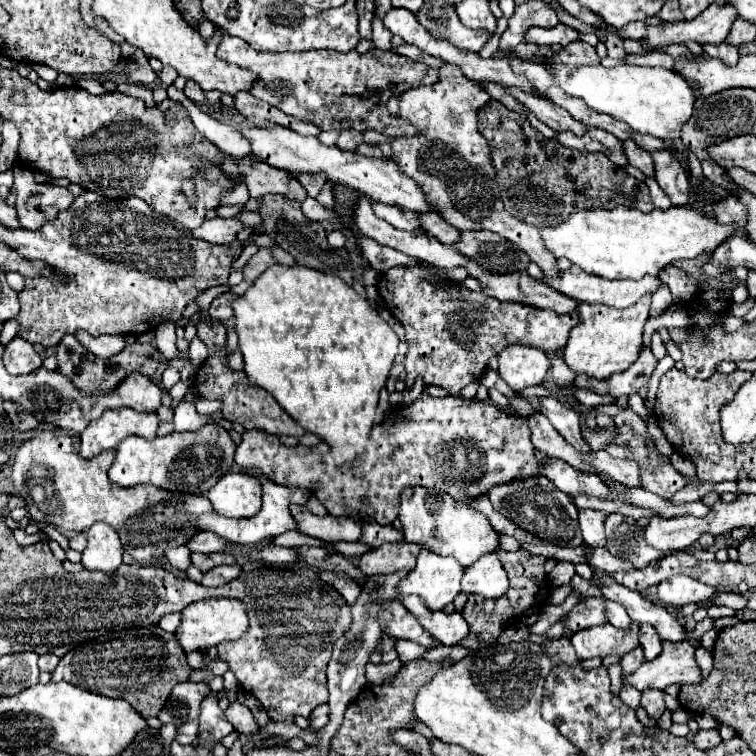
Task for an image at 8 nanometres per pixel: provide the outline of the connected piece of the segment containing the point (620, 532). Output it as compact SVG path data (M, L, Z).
M608 514L606 518L606 550L612 554L628 554L628 562L634 568L644 568L646 564L670 554L648 546L642 538L642 528L636 520L622 514Z

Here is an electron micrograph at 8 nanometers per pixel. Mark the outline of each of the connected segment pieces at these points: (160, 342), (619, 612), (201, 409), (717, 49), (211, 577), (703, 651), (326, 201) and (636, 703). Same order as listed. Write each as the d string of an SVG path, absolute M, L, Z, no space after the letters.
M162 322L158 328L156 328L156 332L154 332L154 336L156 336L156 348L172 362L172 358L176 358L178 356L178 350L174 348L174 346L170 346L172 342L176 342L176 326L174 326L174 322Z
M610 602L610 604L606 604L606 610L608 610L608 622L612 626L616 626L616 628L630 628L632 620L630 620L630 616L626 614L626 610L620 604Z
M206 398L196 400L198 414L214 414L220 412L220 408L222 408L222 400L206 400Z
M722 42L722 44L718 44L718 46L706 44L706 46L704 46L704 54L710 56L710 58L722 60L722 62L728 64L728 66L734 66L734 64L738 62L738 58L740 58L738 48L732 46L732 44L728 44L728 42Z
M216 566L212 570L208 570L202 578L202 586L222 586L226 582L232 582L238 578L240 574L240 566Z
M698 646L695 651L695 659L698 665L701 666L703 677L707 677L713 668L712 651L702 646Z
M326 182L320 190L320 194L316 196L316 200L326 206L326 208L334 208L334 184L332 182Z
M624 688L620 694L618 694L632 710L638 710L640 708L640 692L636 688Z

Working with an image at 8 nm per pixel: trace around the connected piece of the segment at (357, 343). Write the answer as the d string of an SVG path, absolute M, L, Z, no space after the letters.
M272 264L258 276L246 294L232 302L232 310L238 350L244 356L248 380L268 390L306 432L328 442L338 466L362 454L374 424L378 392L388 380L400 344L390 324L378 316L378 310L334 274L284 264Z

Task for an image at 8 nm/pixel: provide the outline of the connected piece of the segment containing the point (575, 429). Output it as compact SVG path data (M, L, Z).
M538 398L540 400L540 412L552 422L552 426L560 432L560 436L572 444L580 452L592 452L586 444L582 430L580 430L580 416L566 404L554 400L554 398Z

